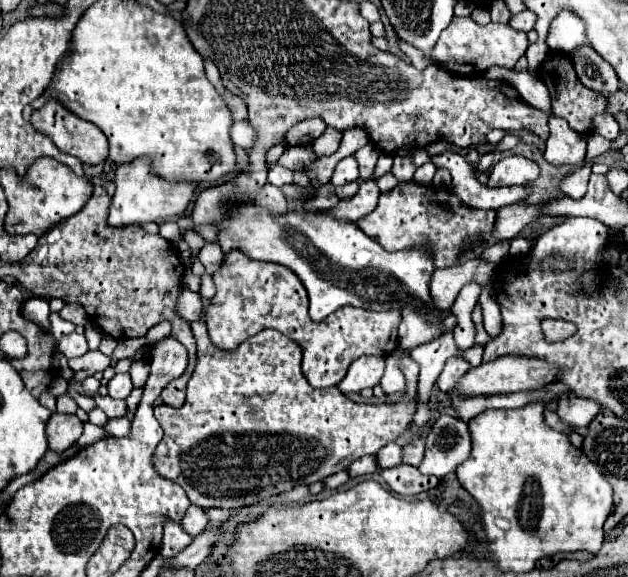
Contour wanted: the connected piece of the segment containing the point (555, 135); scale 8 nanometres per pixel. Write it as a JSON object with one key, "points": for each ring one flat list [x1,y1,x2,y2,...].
{"points":[[549,115,549,139,545,143,545,159,547,161,567,161,569,165,581,167,585,159,587,141,579,133,575,133,563,117]]}

